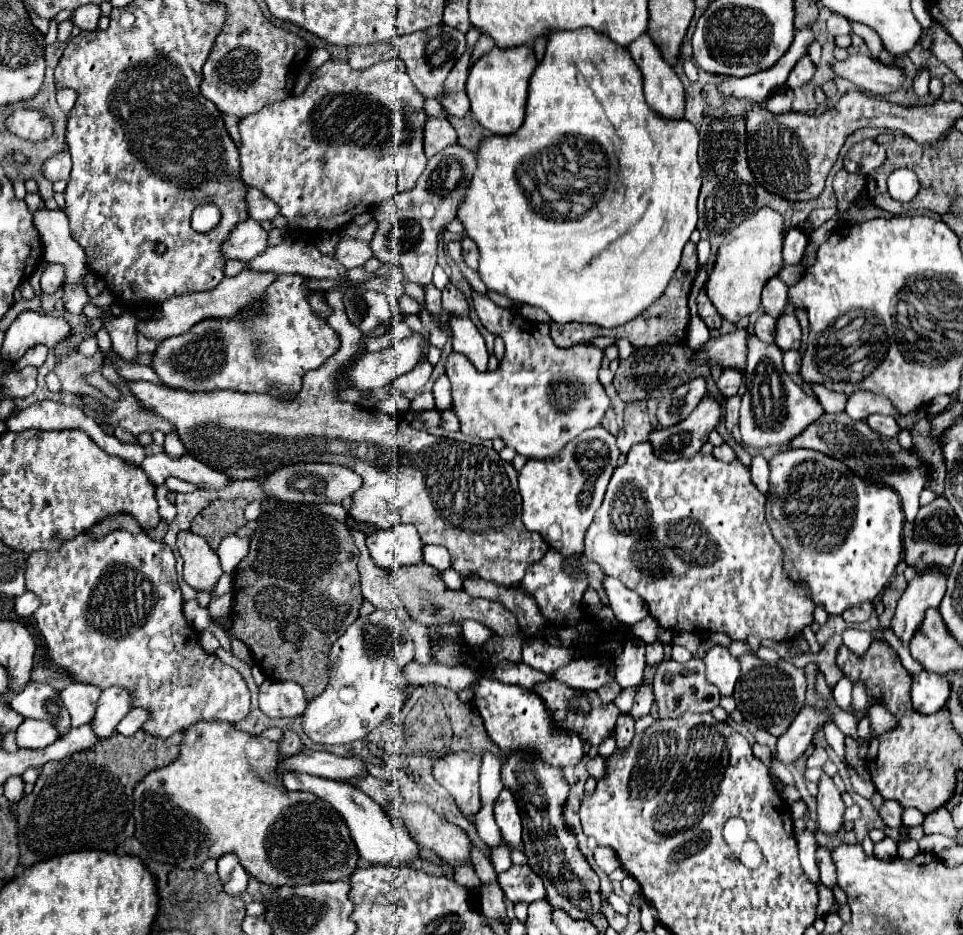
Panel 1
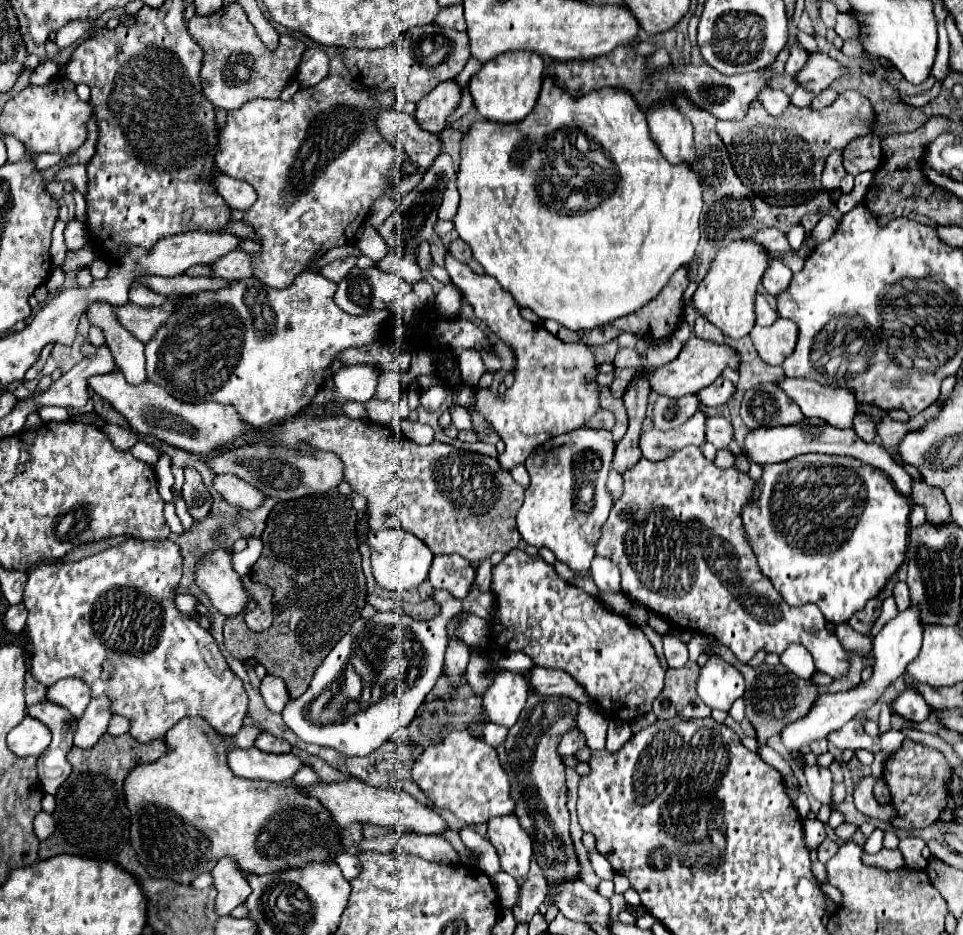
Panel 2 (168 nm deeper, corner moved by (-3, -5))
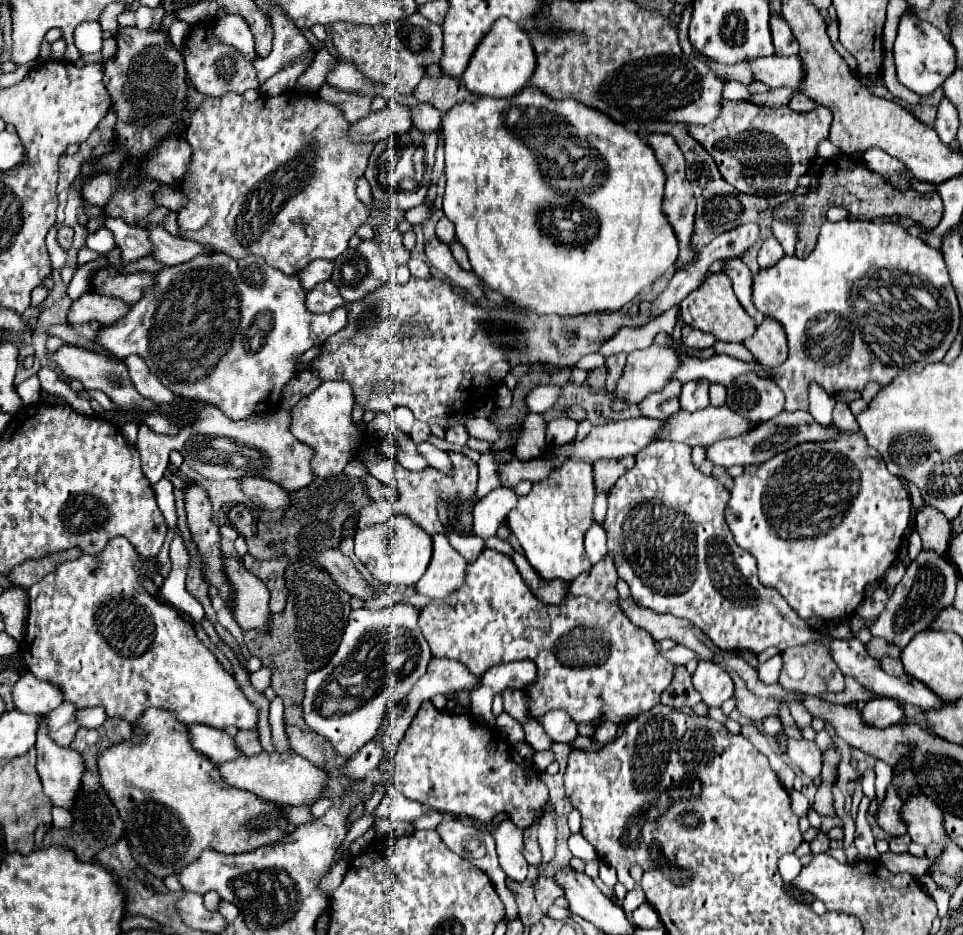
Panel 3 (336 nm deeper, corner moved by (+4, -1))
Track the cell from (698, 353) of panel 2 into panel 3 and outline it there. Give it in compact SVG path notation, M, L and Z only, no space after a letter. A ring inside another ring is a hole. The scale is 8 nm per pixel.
M662 345L630 351L624 373L612 397L612 405L640 403L646 395L660 391L668 383L670 375L678 369L678 365L680 363L676 353Z

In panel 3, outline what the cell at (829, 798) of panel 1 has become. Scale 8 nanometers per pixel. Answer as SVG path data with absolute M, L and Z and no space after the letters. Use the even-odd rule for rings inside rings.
M788 739L786 755L808 775L818 777L822 769L822 753L814 741L808 739Z

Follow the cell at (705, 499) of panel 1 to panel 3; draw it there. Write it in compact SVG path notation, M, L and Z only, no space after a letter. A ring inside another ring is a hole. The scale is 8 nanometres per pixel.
M658 441L658 443L650 443L644 451L640 451L640 455L636 455L636 465L620 477L620 481L616 481L616 485L612 487L610 495L608 495L608 515L606 515L606 535L608 535L608 551L612 553L612 559L614 559L614 565L618 569L618 575L628 583L630 587L630 593L632 593L632 599L638 601L642 607L648 607L656 613L670 613L670 615L676 615L676 617L682 617L682 619L688 619L692 625L696 625L700 631L704 631L706 637L712 639L712 643L720 649L728 649L728 651L752 651L752 653L760 653L768 647L778 647L780 651L788 649L788 647L796 647L796 645L804 645L804 643L812 643L812 641L820 641L820 643L828 643L832 647L832 657L834 661L838 663L840 671L848 677L854 677L858 683L862 683L866 689L872 689L874 693L882 695L882 697L892 697L896 701L906 701L906 703L912 703L912 705L918 705L920 709L938 709L944 705L944 701L940 701L940 697L936 697L924 683L920 683L918 679L910 677L910 675L902 675L902 677L892 677L888 675L886 671L882 671L880 663L868 655L866 647L856 639L832 639L832 637L822 637L818 635L816 631L812 631L808 627L808 623L804 619L800 619L796 615L796 611L792 611L792 607L788 607L788 603L778 595L776 589L770 589L770 587L764 587L760 581L758 581L758 575L756 575L756 559L752 559L752 555L748 551L744 551L742 547L736 545L728 525L726 525L726 519L724 519L724 509L728 505L728 499L730 499L730 493L712 477L712 475L702 475L694 465L692 465L692 459L690 459L690 453L692 453L692 447L684 445L684 443L674 443L674 441Z

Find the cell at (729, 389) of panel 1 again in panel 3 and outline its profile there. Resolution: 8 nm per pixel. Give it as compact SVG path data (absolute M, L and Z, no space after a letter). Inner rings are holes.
M692 381L682 385L680 391L680 407L686 411L698 411L702 407L708 407L708 381Z

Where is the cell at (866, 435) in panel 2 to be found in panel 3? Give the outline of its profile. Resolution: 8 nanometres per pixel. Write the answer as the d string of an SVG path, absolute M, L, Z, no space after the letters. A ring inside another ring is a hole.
M842 401L836 403L834 407L834 421L832 421L838 429L842 431L858 431L858 423L856 423L856 417L852 415L850 407Z

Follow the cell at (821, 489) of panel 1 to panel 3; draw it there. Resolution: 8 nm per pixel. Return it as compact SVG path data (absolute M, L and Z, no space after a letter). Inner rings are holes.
M840 431L840 435L836 439L800 443L800 445L780 453L780 455L774 455L772 459L768 459L760 465L744 467L744 473L734 479L734 487L730 491L730 501L726 507L726 523L728 523L730 531L734 533L736 543L756 557L760 583L776 589L802 619L810 619L810 617L846 619L856 611L856 607L864 599L864 587L872 581L880 581L884 577L884 573L888 571L888 567L894 563L898 547L902 543L902 537L908 529L910 513L912 513L912 501L910 501L908 489L906 489L906 483L886 469L880 455L866 443L866 439L860 433Z

